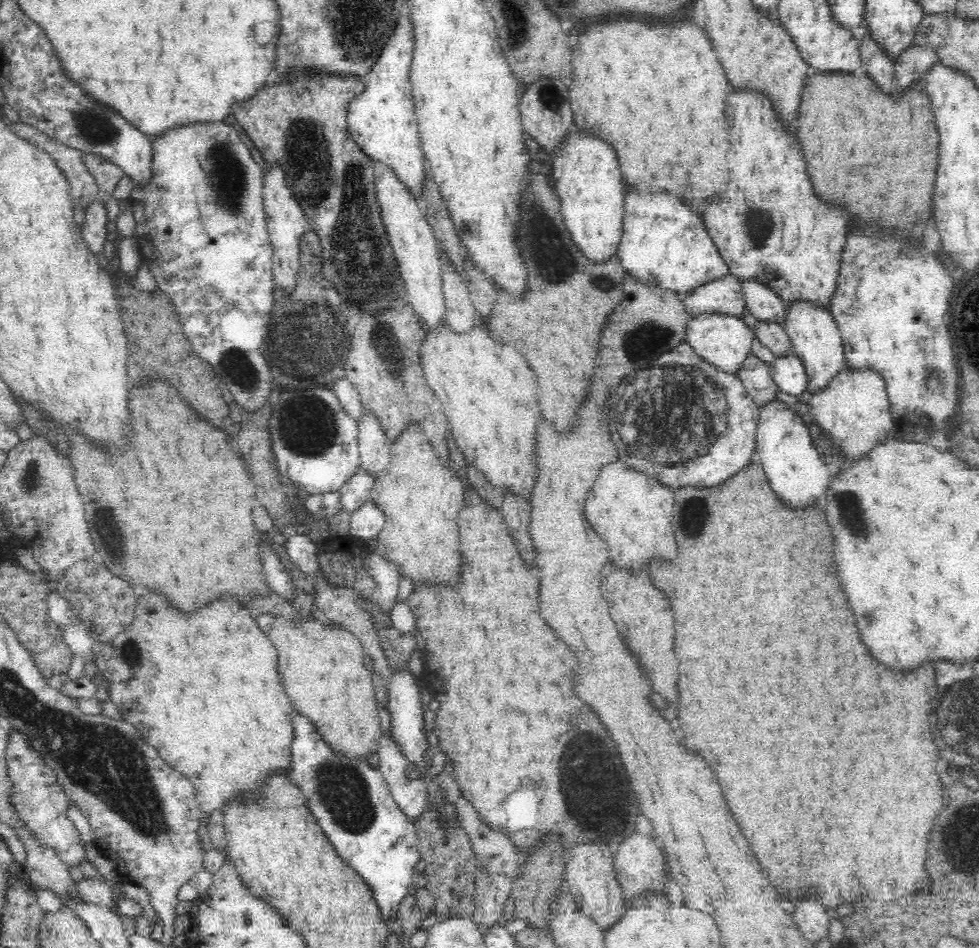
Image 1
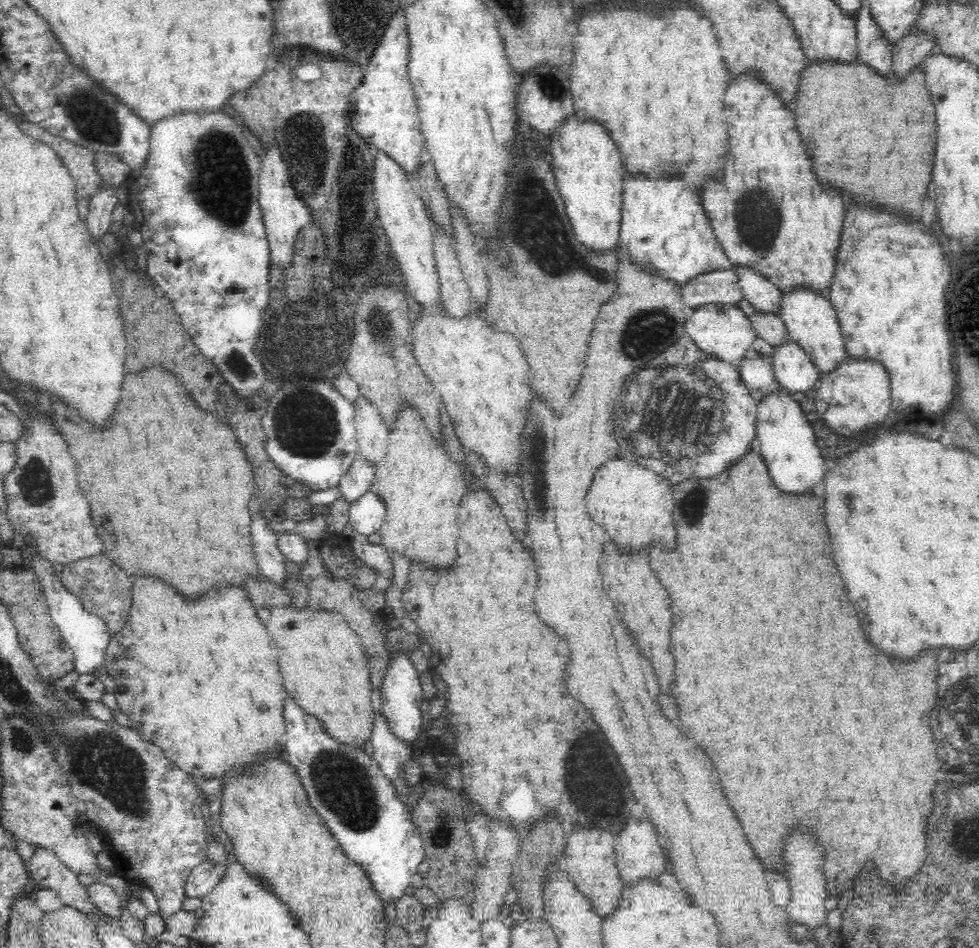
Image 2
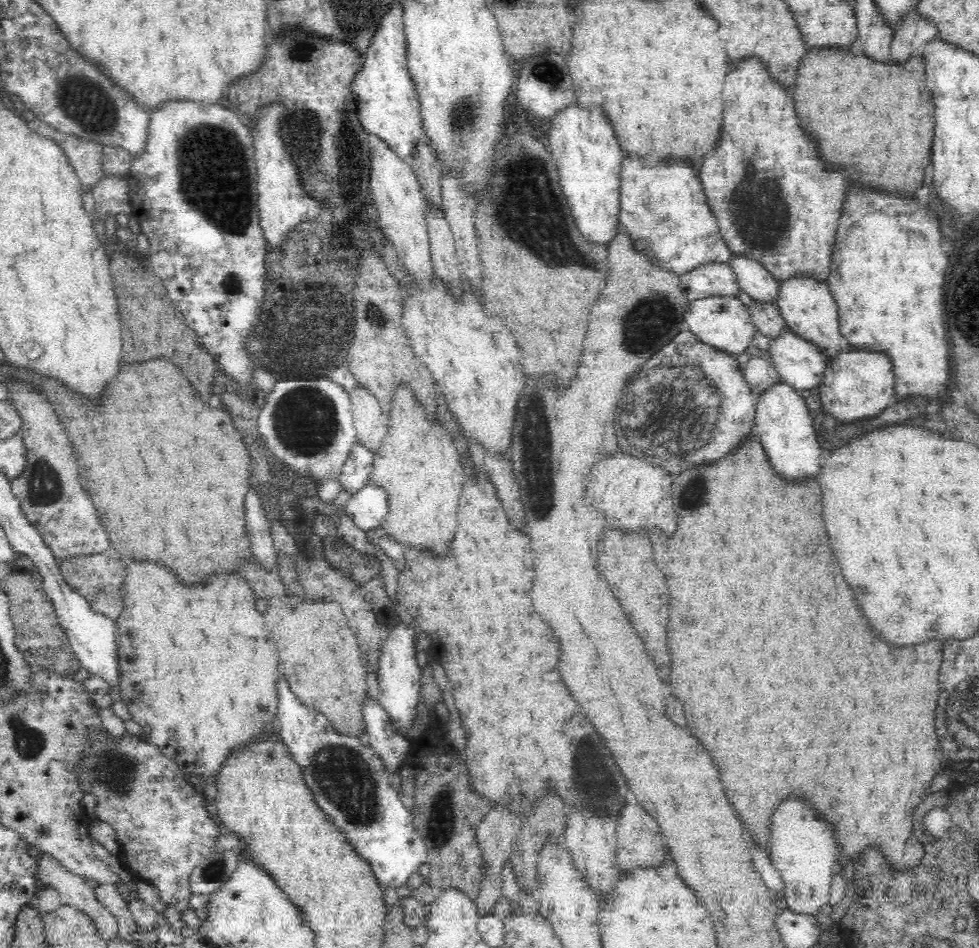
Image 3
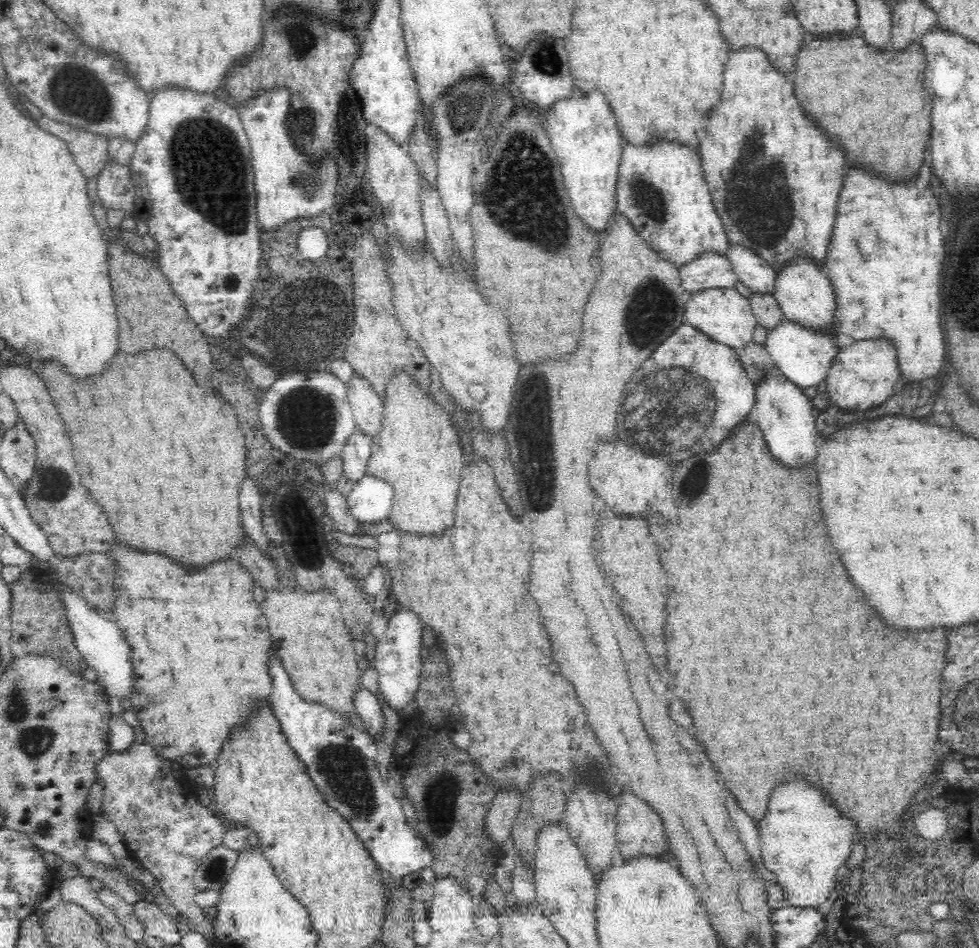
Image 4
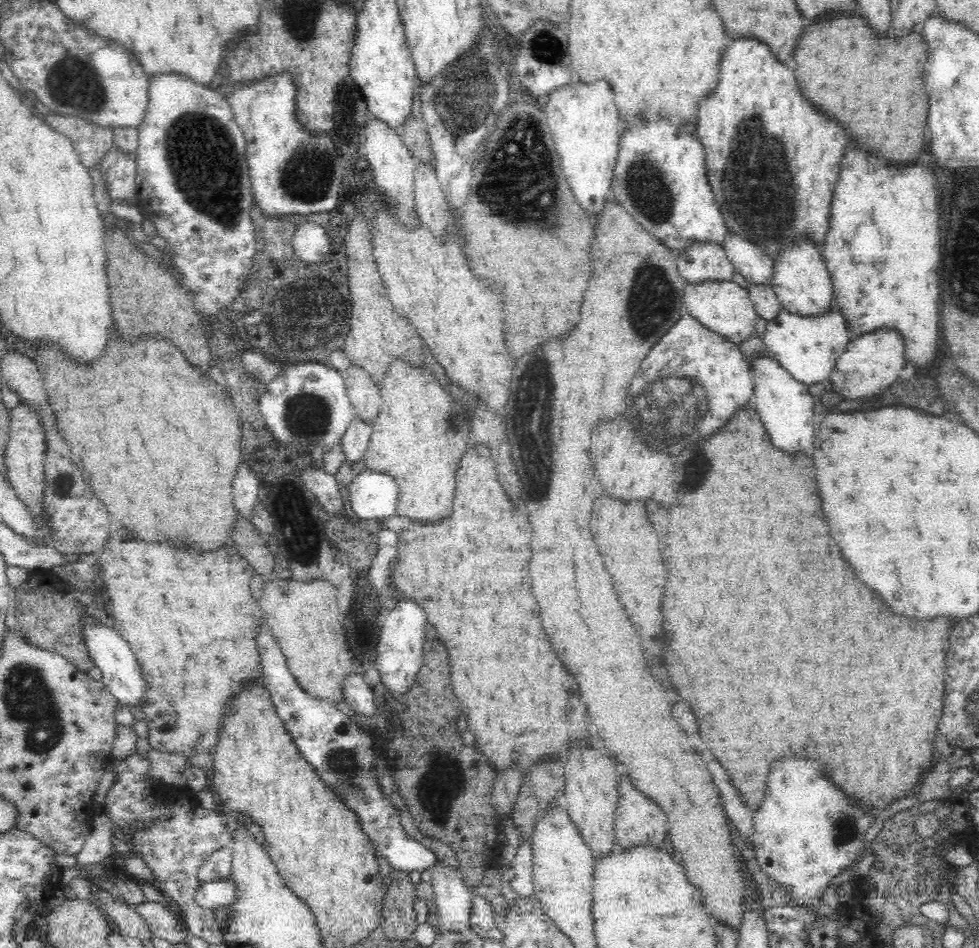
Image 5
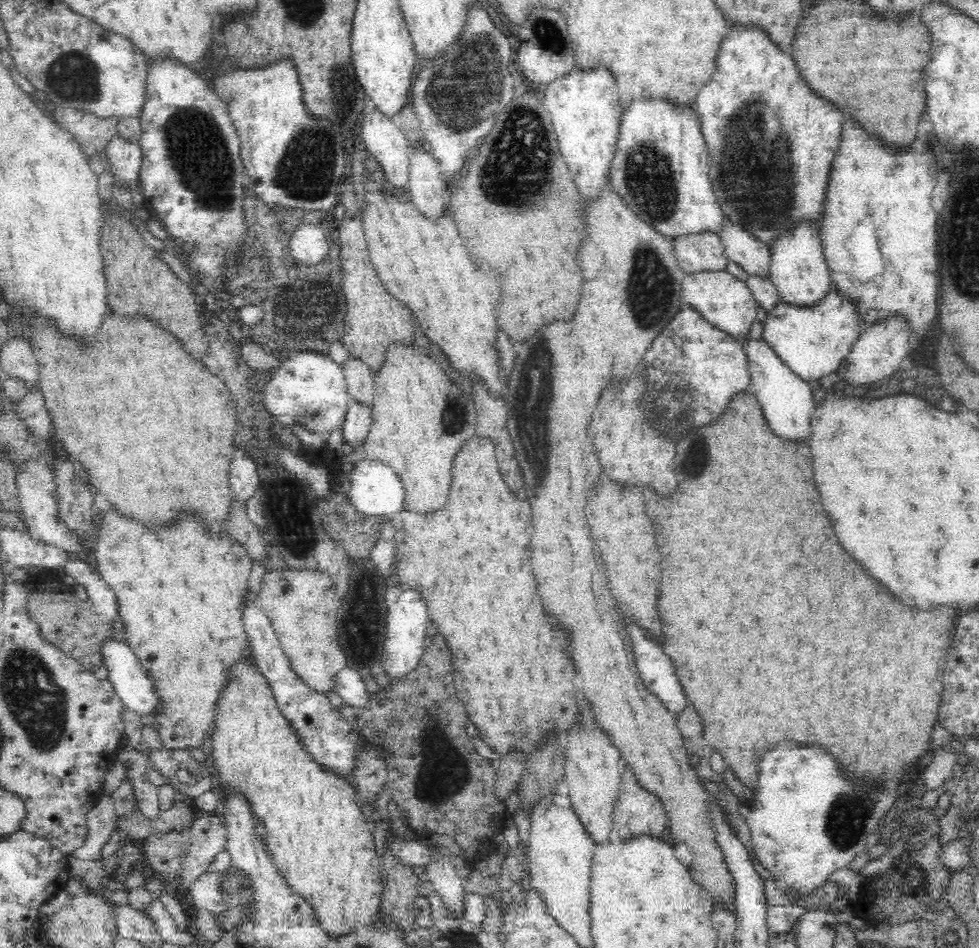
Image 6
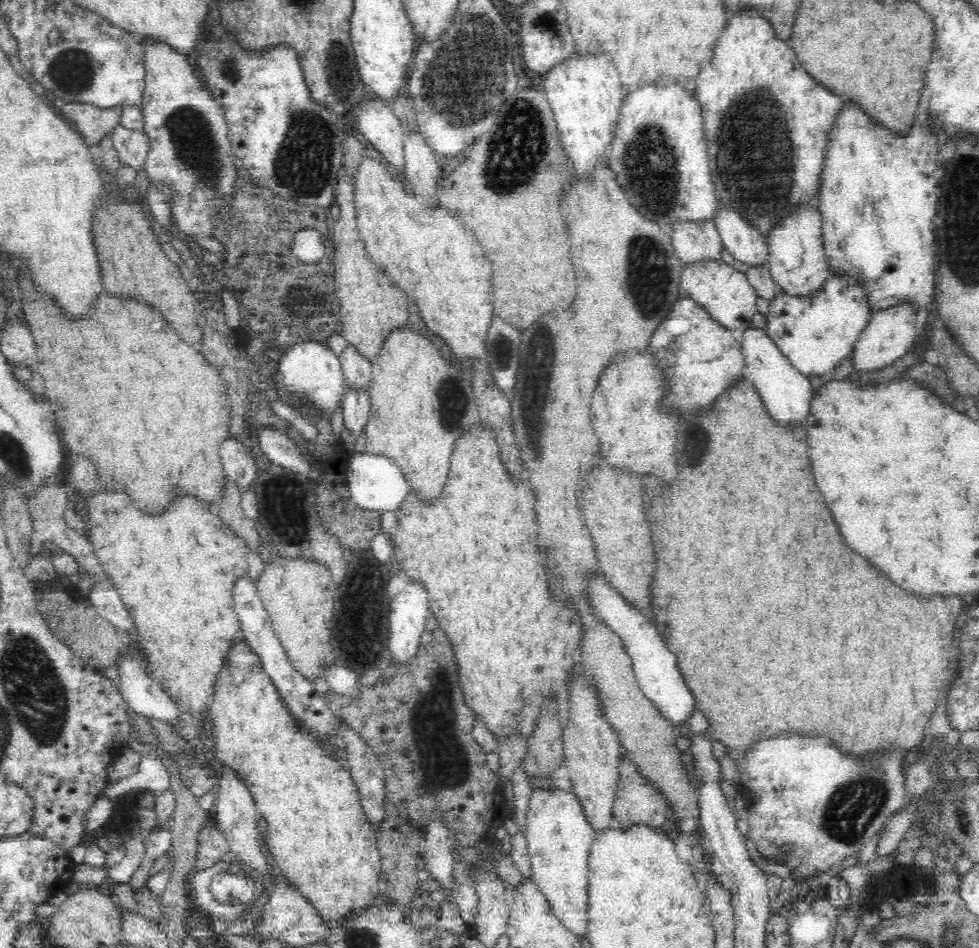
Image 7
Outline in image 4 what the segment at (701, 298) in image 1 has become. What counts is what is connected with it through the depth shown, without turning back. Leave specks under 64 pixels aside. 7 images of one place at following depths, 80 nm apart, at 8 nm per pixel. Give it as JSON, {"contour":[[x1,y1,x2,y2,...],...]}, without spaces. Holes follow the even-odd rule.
{"contour":[[702,252,694,260,678,267,682,286,688,295,704,287,734,287,737,282,728,257,718,252]]}

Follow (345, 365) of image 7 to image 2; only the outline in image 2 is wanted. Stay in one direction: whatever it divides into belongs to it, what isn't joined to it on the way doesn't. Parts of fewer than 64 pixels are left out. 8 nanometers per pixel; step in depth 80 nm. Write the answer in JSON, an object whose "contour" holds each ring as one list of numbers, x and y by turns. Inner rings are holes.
{"contour":[[359,393,353,400,357,448,366,459,376,464,384,455,389,439,388,425,380,416,376,403]]}

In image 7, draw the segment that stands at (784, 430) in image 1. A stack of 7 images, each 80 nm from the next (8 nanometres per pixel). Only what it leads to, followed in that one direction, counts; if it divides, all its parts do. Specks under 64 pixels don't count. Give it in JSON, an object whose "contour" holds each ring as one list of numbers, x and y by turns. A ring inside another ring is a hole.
{"contour":[[746,327,746,330,738,332,741,353,745,361,742,376,756,387,762,402,766,402,766,408,770,414,774,414,780,422,798,424,809,413,810,399,813,394,809,377,796,369,786,355,782,354,774,339,766,332,765,328]]}

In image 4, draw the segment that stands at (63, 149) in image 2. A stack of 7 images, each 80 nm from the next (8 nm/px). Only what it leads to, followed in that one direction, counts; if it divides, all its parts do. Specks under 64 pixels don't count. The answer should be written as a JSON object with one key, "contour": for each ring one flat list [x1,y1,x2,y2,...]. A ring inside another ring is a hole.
{"contour":[[44,114,36,122,38,126,42,126,42,129,58,135,58,138,66,142,70,153,74,155,74,161,88,180,98,176,100,169,108,161,108,135,90,132,82,127,54,120]]}

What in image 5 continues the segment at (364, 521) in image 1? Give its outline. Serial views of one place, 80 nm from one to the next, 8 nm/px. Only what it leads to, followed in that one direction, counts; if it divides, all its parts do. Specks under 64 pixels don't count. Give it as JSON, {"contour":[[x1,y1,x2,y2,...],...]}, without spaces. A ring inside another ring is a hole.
{"contour":[[364,468,349,485,348,500,356,516,363,520,380,520,397,514,400,489,384,469]]}

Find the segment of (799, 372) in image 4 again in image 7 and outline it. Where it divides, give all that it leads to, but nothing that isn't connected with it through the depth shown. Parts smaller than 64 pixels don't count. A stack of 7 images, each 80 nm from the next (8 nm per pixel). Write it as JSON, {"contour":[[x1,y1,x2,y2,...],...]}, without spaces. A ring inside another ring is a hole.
{"contour":[[828,266,822,288,808,296,791,296,776,288,775,296,769,300,766,332,802,374,829,379,836,374,840,361,851,355,855,342,871,319,873,312,868,296,869,290,860,277,836,273]]}

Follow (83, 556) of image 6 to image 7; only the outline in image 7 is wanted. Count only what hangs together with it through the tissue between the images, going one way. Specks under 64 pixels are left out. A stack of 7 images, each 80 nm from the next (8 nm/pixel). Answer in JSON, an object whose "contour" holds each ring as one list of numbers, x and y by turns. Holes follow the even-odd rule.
{"contour":[[51,484,48,488,42,488,38,490,28,502,26,506,28,512,31,514,32,526,34,527,34,538,32,538,32,552,31,554,40,554,40,550,45,551,47,546,50,545,56,550,66,552,72,555,77,561,81,570,83,570,82,576,82,594,89,596,94,584,106,584,112,585,112,579,108,577,106,569,100,564,98,555,94,552,94,547,88,541,85,534,79,531,72,531,71,528,66,526,64,521,64,511,67,504,71,499,68,488,63,484]]}

